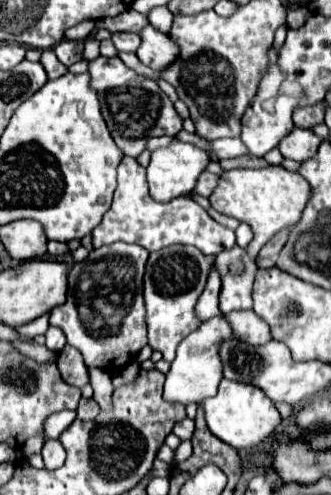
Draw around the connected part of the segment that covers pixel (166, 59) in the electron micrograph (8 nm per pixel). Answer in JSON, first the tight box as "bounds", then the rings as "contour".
{"bounds":[137,24,179,72],"contour":[[[151,24],[143,28],[139,34],[143,42],[137,50],[137,56],[145,66],[149,66],[155,72],[161,72],[177,60],[179,46],[167,34],[155,30]]]}

